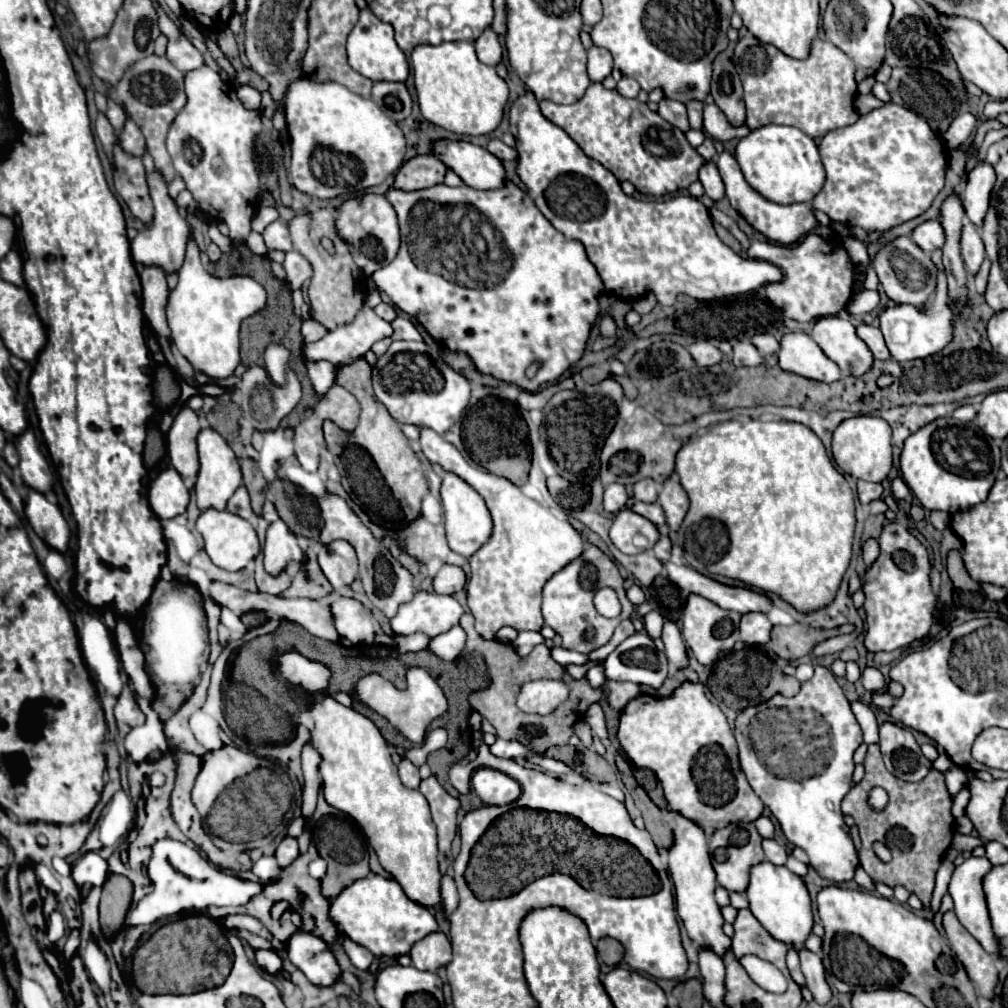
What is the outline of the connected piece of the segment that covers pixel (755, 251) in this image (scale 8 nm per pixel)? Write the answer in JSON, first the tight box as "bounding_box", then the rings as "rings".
{"bounding_box":[748,233,856,321],"rings":[[[808,233],[802,241],[780,245],[772,241],[754,241],[748,249],[752,259],[770,261],[782,271],[782,281],[766,285],[766,297],[784,311],[786,317],[796,321],[814,321],[842,311],[856,281],[856,265],[840,241],[826,241],[820,235]]]}

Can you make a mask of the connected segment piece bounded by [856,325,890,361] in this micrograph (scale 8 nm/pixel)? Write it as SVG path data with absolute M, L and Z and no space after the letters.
M860 325L860 327L856 327L856 333L858 333L858 337L870 347L870 351L872 351L872 355L874 355L876 359L882 359L882 361L890 359L890 351L888 351L888 347L886 347L886 343L884 343L884 337L880 335L880 329L878 329L878 327Z

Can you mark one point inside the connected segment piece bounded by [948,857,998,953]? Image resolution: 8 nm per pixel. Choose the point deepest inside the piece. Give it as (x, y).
(966, 886)

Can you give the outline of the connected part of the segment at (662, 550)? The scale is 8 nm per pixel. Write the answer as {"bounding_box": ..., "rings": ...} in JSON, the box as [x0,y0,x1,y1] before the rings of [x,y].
{"bounding_box":[652,537,670,563],"rings":[[[660,537],[658,543],[652,547],[654,555],[662,561],[662,563],[668,563],[670,561],[670,539],[668,537]]]}

